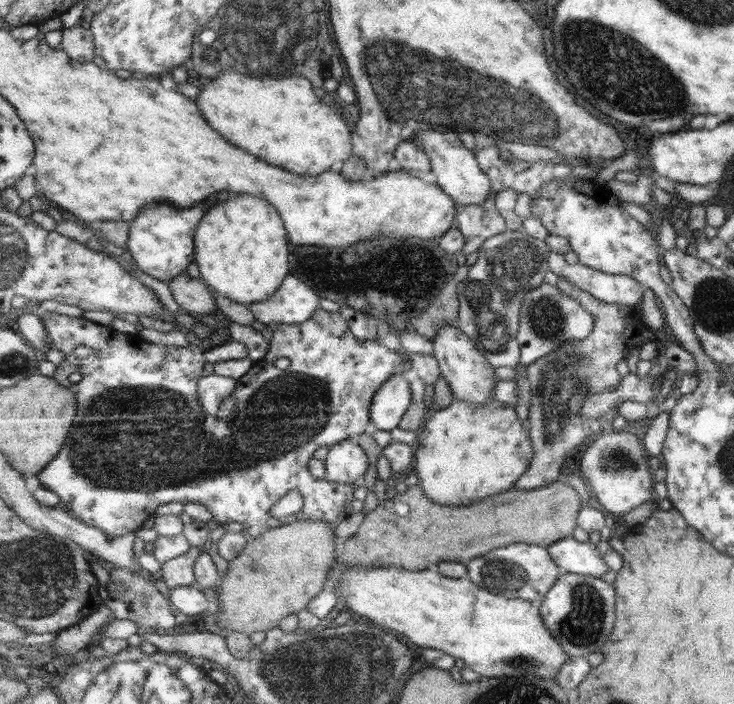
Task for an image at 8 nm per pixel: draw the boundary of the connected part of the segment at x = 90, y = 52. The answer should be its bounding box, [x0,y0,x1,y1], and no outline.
[59,25,97,62]

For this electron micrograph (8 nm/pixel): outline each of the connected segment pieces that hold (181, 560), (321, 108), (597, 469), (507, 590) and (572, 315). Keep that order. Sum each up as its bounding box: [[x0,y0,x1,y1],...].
[[161,546,207,590],[195,70,354,175],[578,430,655,517],[467,542,565,605],[516,282,593,365]]

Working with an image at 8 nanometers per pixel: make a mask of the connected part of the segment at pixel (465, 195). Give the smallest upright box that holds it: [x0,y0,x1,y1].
[415,129,491,209]

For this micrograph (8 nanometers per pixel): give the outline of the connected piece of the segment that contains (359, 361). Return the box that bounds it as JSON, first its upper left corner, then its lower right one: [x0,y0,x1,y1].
[36,308,409,539]

